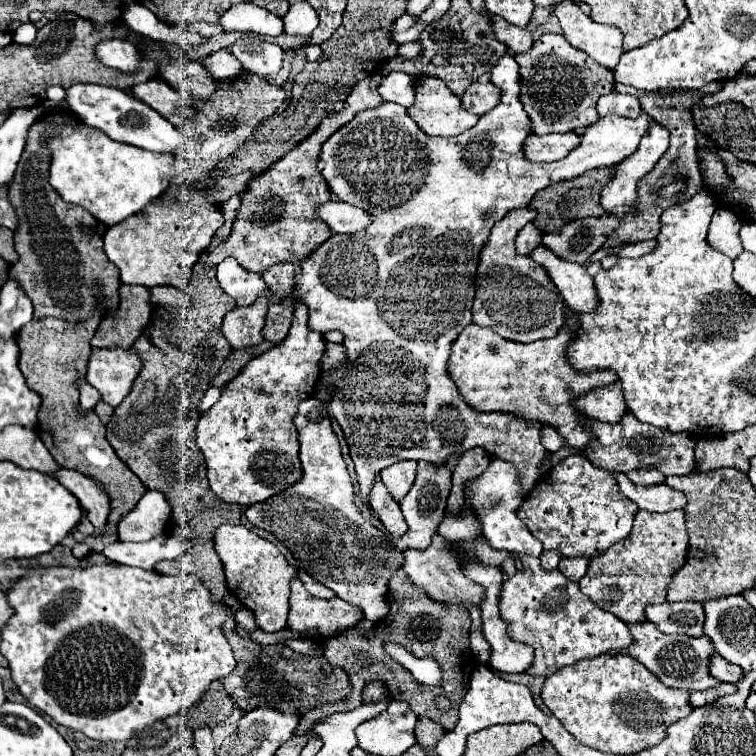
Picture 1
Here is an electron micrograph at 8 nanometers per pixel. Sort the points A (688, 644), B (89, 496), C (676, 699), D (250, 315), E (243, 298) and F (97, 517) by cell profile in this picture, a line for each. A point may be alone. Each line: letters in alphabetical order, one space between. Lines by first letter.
A
B F
C
D
E

